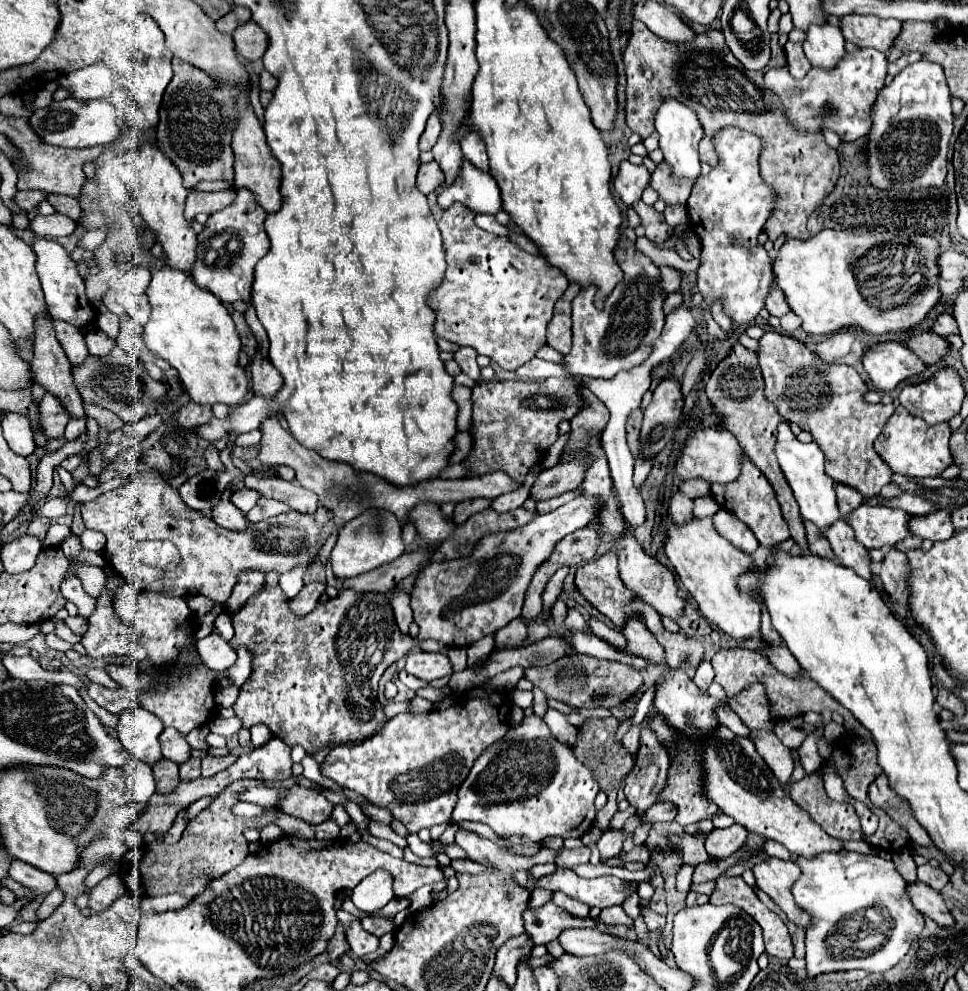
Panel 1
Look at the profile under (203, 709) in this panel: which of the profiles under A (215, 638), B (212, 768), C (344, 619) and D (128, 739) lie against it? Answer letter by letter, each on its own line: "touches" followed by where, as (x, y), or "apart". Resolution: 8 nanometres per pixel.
A: touches (210, 668)
B: apart
C: touches (252, 662)
D: touches (148, 711)

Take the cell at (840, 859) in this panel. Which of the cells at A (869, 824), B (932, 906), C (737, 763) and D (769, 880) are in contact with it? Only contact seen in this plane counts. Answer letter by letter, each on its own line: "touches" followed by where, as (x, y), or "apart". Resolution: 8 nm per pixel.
A: apart
B: touches (912, 902)
C: touches (819, 853)
D: touches (795, 899)

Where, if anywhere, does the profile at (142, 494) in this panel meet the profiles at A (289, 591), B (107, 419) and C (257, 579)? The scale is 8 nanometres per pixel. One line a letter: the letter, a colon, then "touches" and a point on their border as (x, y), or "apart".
A: touches (294, 568)
B: apart
C: touches (238, 579)

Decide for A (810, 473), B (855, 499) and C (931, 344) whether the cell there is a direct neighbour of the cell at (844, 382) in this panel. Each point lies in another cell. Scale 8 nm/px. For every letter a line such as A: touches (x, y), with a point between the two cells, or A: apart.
A: touches (824, 461)
B: touches (852, 487)
C: apart

